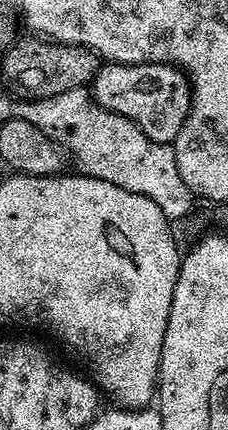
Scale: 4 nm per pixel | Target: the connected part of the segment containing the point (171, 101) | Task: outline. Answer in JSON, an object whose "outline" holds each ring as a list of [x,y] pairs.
{"outline":[[[171,63],[101,64],[90,92],[99,105],[130,119],[146,136],[163,145],[175,142],[192,106],[192,86],[184,70]]]}

